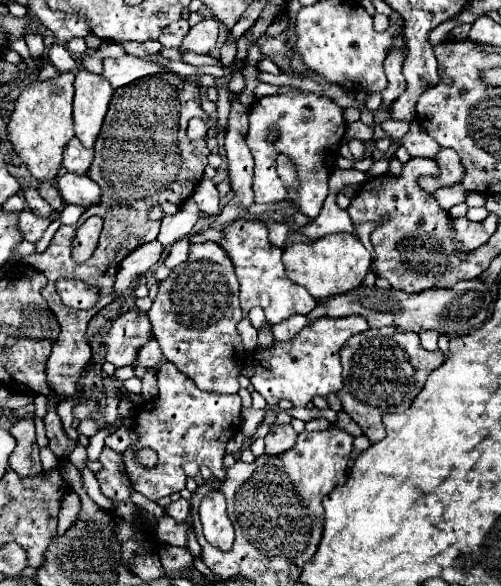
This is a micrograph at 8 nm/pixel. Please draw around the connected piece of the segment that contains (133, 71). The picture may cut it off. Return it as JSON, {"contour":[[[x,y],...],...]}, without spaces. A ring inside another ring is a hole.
{"contour":[[[124,54],[120,58],[106,58],[102,64],[104,64],[102,76],[112,84],[112,88],[120,88],[142,76],[150,76],[166,70],[158,64],[152,64],[148,60],[142,60],[130,54]]]}

